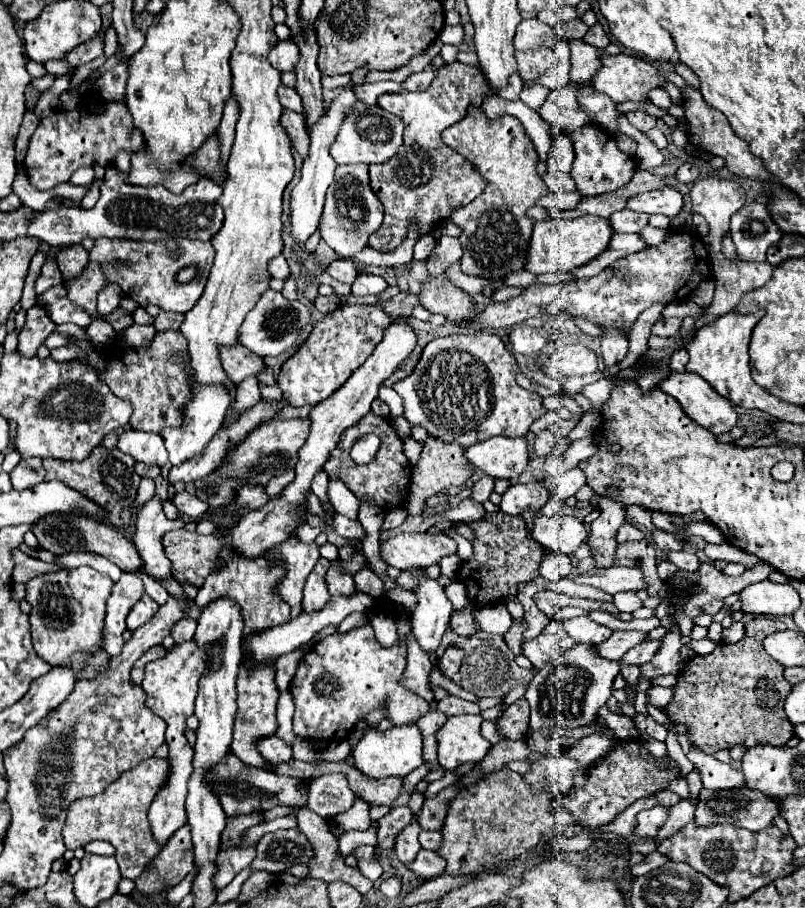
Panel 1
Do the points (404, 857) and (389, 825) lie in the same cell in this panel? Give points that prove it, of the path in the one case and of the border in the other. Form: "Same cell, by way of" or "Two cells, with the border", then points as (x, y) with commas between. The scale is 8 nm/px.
Two cells, with the border (394, 847), (396, 836), (400, 833), (400, 830), (403, 830), (407, 826), (407, 823), (410, 823), (413, 819)

